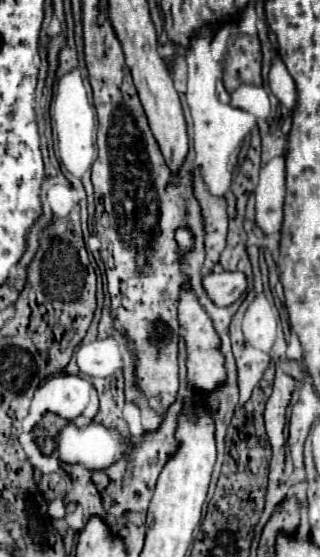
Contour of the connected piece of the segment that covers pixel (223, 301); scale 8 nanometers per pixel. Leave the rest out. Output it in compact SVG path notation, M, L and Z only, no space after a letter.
M213 271L203 277L203 289L217 307L227 307L245 291L245 275L237 271Z

